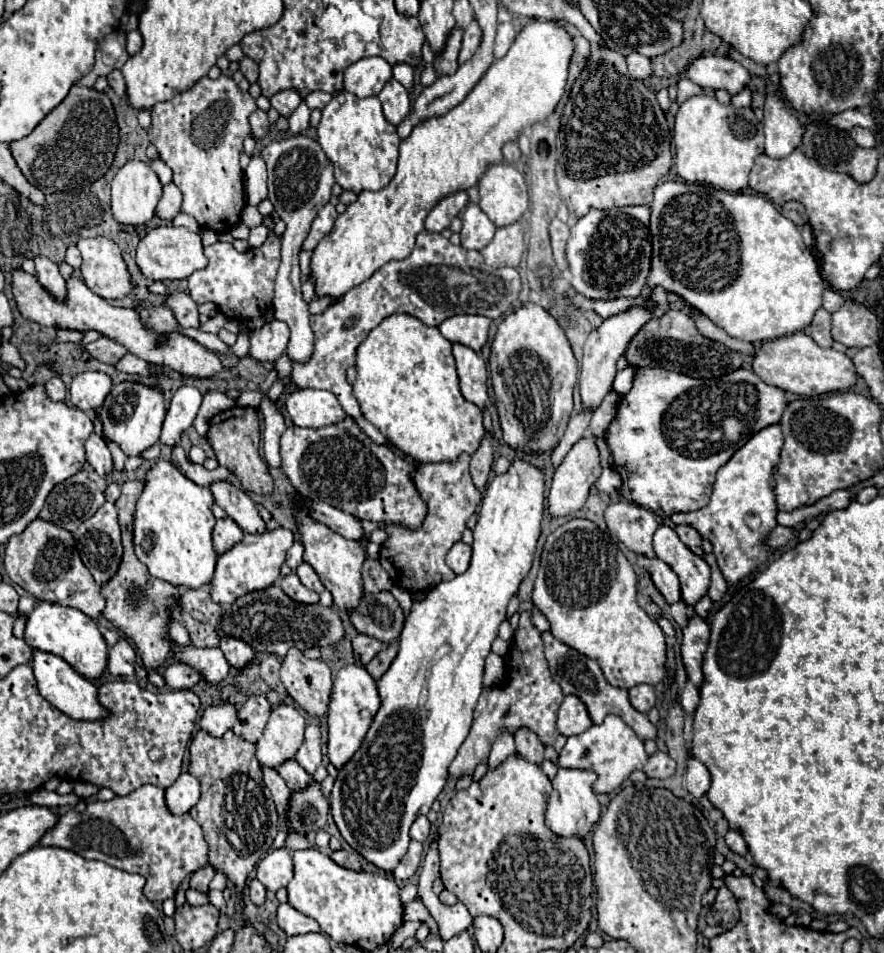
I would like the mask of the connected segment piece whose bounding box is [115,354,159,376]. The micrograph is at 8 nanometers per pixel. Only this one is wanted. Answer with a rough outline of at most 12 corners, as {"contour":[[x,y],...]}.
{"contour":[[125,354],[117,364],[117,370],[127,374],[149,376],[149,362]]}

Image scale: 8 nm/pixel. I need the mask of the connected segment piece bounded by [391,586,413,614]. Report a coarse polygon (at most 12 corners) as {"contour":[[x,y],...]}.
{"contour":[[397,586],[391,588],[397,602],[403,606],[405,614],[413,604],[411,594]]}

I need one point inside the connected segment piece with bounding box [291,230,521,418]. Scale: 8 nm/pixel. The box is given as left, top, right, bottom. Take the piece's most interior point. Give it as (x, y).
(439, 280)

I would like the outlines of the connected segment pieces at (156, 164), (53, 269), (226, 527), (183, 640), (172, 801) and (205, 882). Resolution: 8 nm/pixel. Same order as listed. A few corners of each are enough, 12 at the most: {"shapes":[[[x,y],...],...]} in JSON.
{"shapes":[[[161,158],[151,162],[163,184],[171,182],[173,172]],[[43,254],[35,256],[37,280],[65,296],[65,280],[57,264]],[[217,520],[213,546],[225,554],[243,540],[243,530],[231,520]],[[171,620],[169,632],[179,646],[193,644],[187,628]],[[181,774],[165,790],[175,816],[199,802],[199,780]],[[207,864],[189,880],[189,888],[207,892],[215,870]]]}

